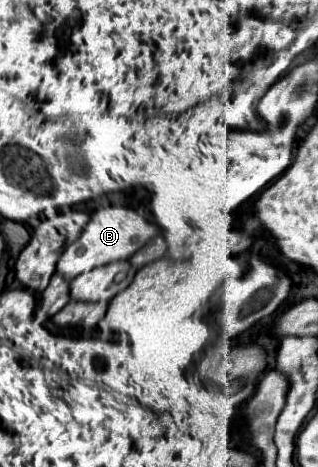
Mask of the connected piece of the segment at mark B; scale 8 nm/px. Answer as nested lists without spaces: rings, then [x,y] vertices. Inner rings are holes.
[[[115,205],[115,207],[105,207],[99,209],[91,215],[89,225],[83,229],[81,237],[65,249],[57,263],[57,271],[65,275],[67,279],[77,277],[79,273],[91,271],[95,267],[129,259],[137,249],[141,249],[149,239],[153,239],[159,233],[159,227],[155,223],[149,223],[143,215],[139,215],[137,209],[125,207],[125,205]]]

